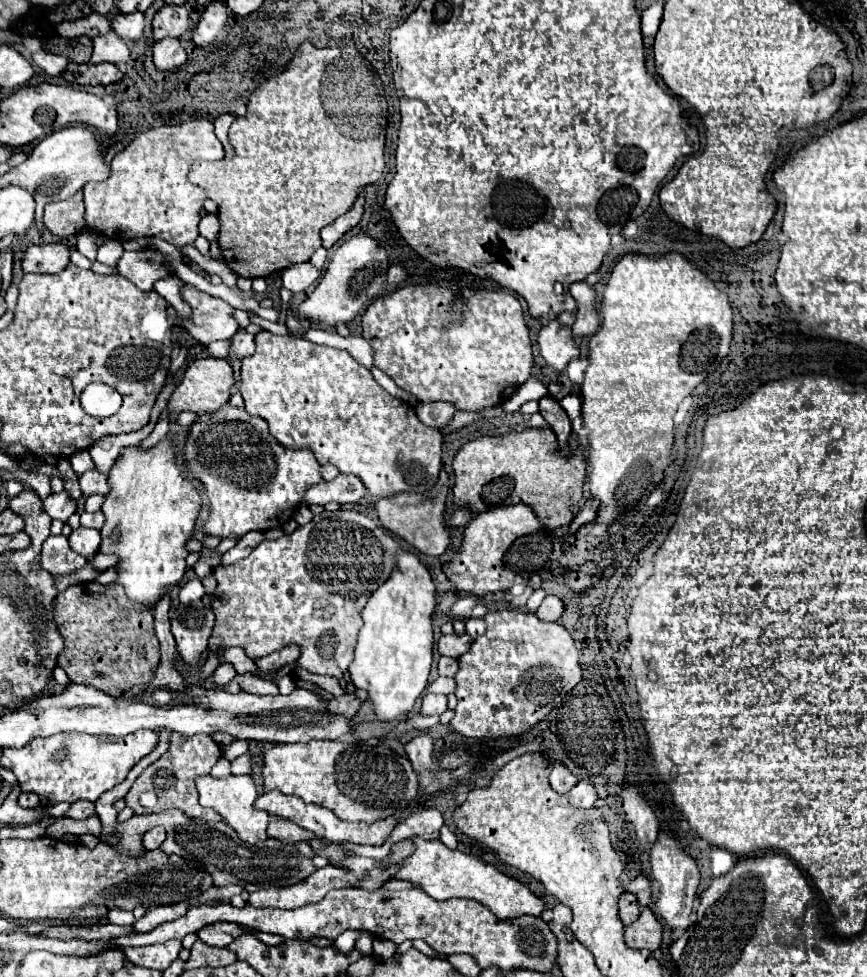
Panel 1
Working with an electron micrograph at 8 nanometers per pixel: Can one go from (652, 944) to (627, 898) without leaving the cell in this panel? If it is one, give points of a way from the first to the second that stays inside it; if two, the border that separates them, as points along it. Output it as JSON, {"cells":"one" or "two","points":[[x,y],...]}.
{"cells":"two","points":[[626,927],[630,926],[631,924],[633,924],[633,922],[636,922],[639,919],[642,909]]}

